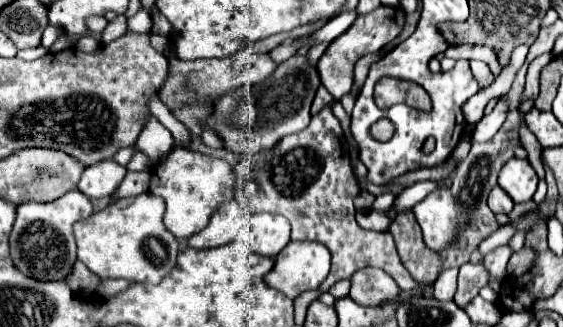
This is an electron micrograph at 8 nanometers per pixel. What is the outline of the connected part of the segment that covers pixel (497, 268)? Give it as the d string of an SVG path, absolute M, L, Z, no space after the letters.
M507 245L497 247L493 253L489 253L485 257L483 265L491 273L491 281L493 279L505 279L505 267L509 263L509 257L511 257L511 249Z

